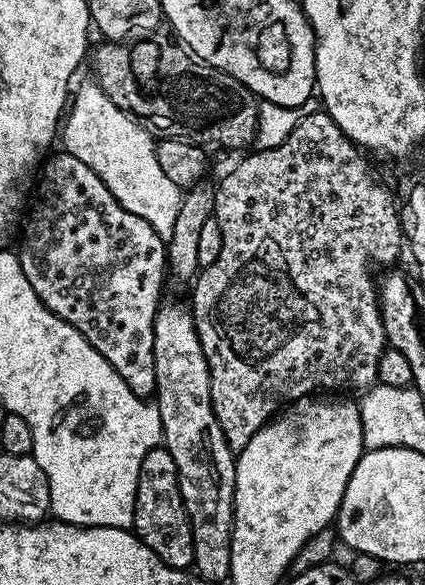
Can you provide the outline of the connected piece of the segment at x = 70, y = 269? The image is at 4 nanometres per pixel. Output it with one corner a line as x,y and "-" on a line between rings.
59,151
56,157
54,155
48,156
42,162
41,172
38,174
37,184
34,186
33,196
30,198
29,208
26,210
25,220
22,222
21,236
18,241
17,256
21,263
21,271
25,271
25,279
29,279
29,283
33,287
33,291
37,291
41,303
45,303
45,307
49,307
49,311
53,311
53,315
57,315
65,323
72,325
110,363
113,371
117,371
117,375
121,375
121,379
125,379
125,383
129,383
129,391
133,391
139,397
150,398
155,392
153,327
155,326
155,316
161,304
159,296
163,293
163,273
165,277
168,272
167,247
164,238
159,237
157,231
153,231
153,227
149,227
149,223
145,223
145,219
141,219
141,215
133,215
129,211
125,211
125,207
121,207
117,203
117,199
110,193
109,187
89,166
66,151

